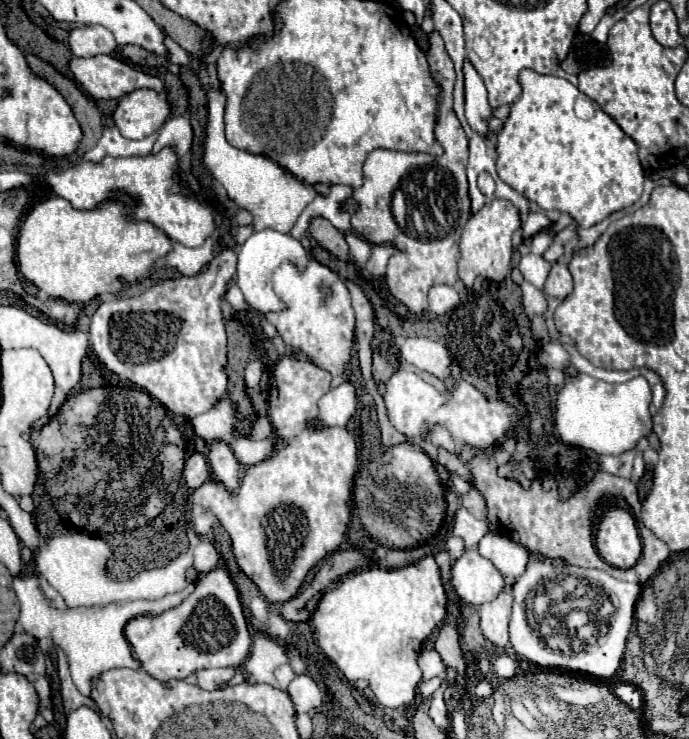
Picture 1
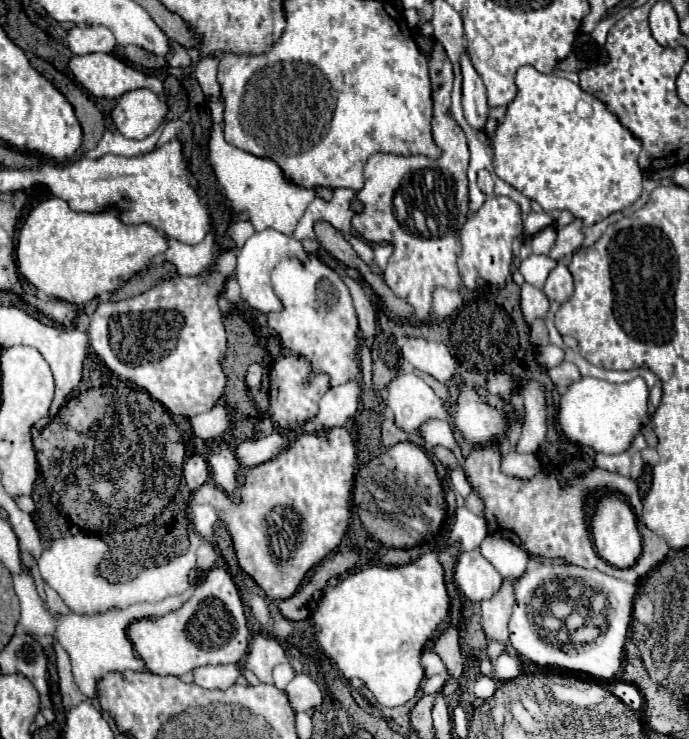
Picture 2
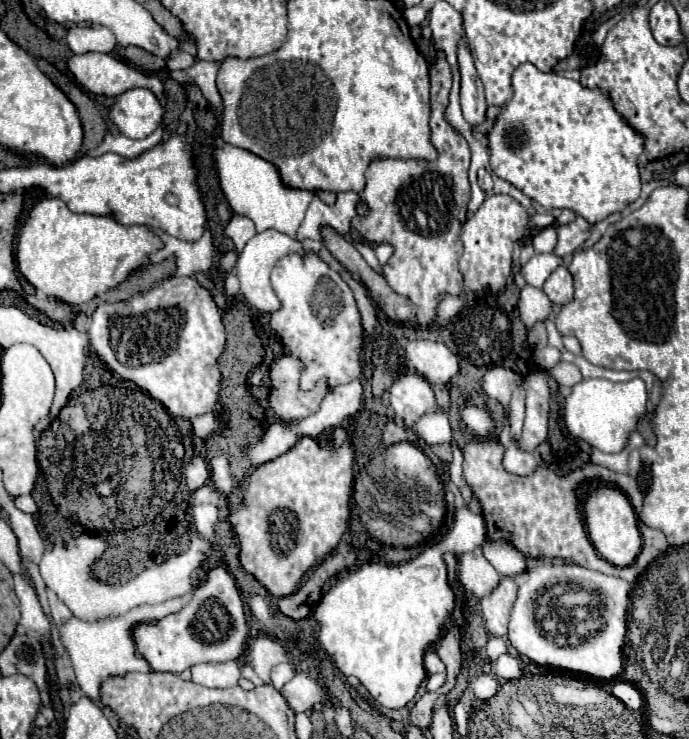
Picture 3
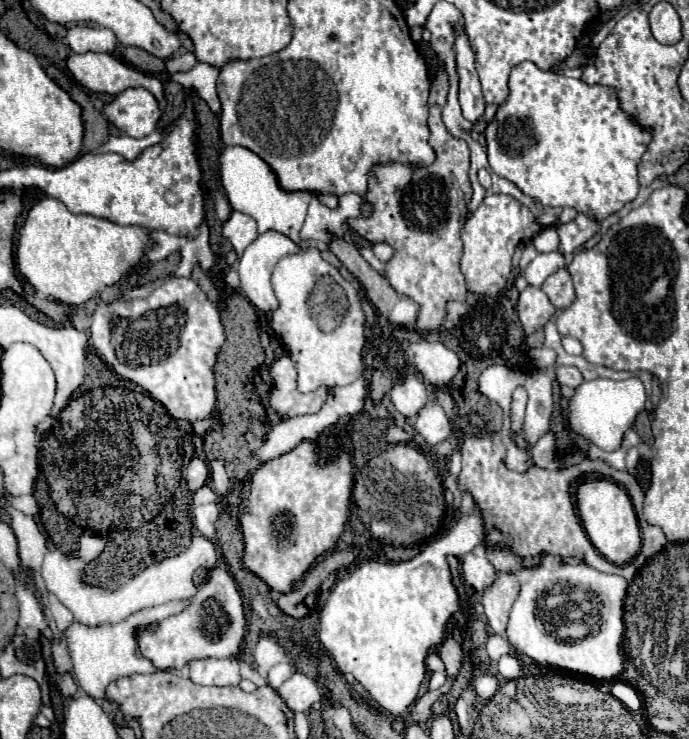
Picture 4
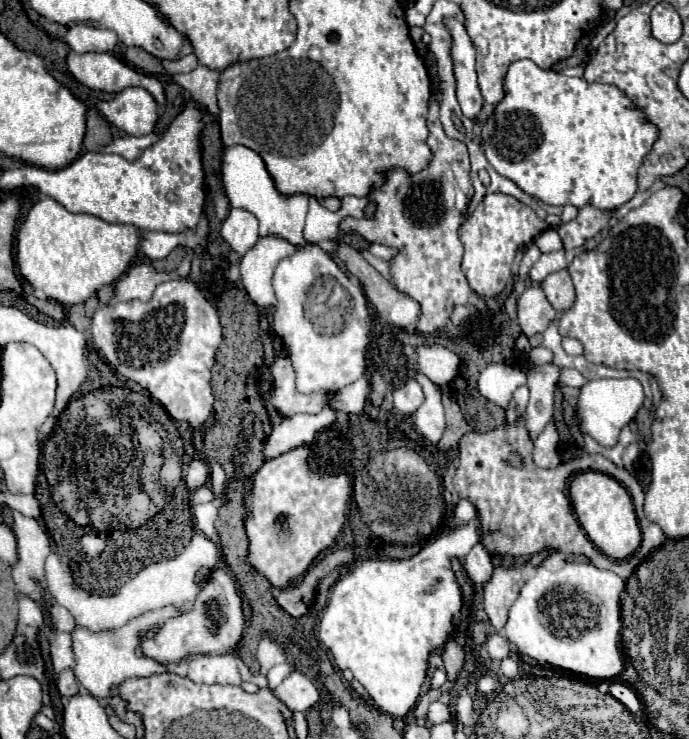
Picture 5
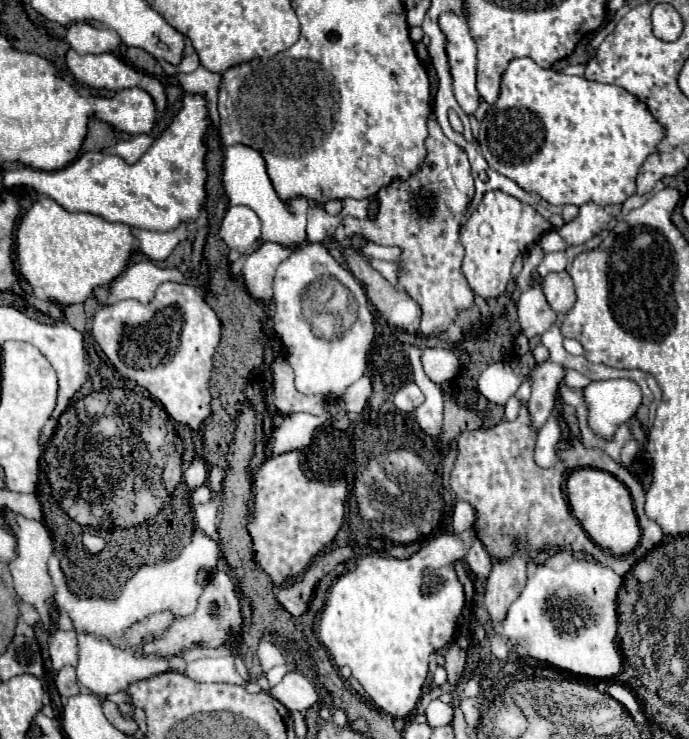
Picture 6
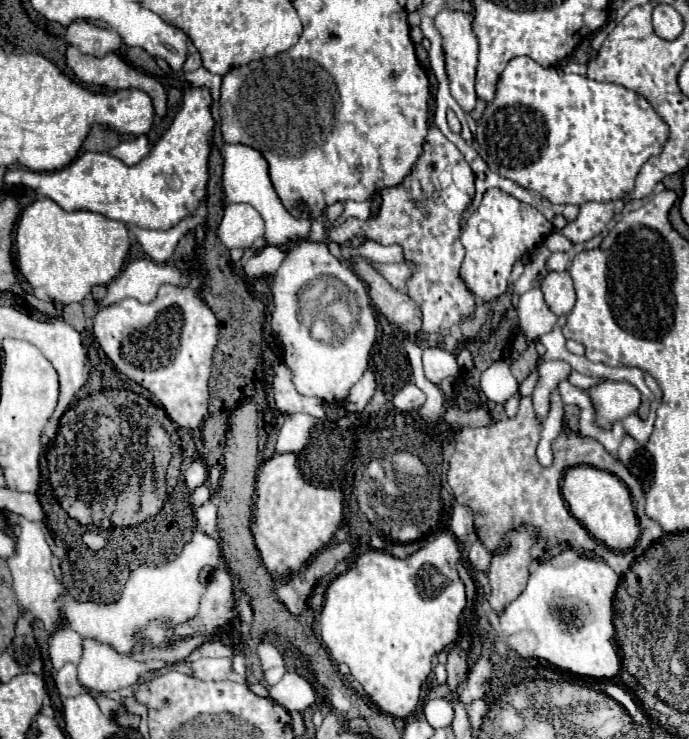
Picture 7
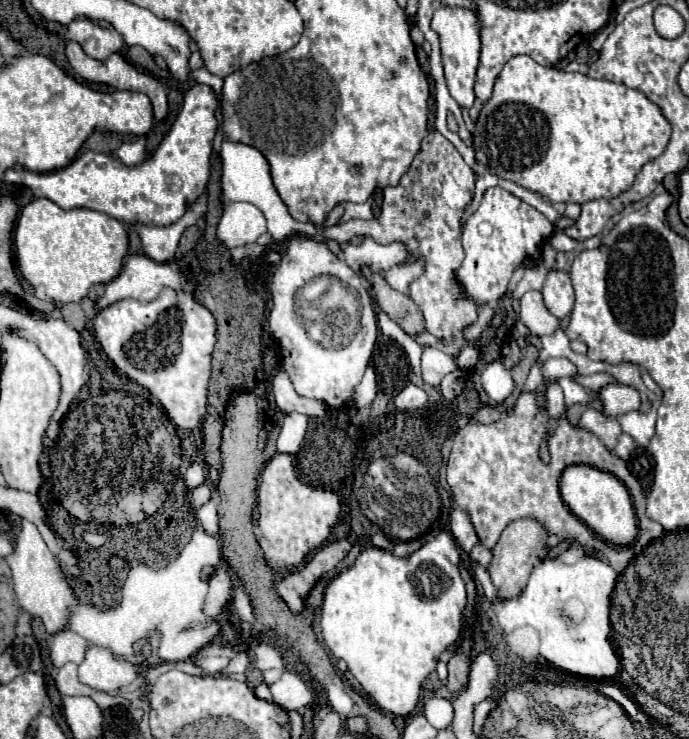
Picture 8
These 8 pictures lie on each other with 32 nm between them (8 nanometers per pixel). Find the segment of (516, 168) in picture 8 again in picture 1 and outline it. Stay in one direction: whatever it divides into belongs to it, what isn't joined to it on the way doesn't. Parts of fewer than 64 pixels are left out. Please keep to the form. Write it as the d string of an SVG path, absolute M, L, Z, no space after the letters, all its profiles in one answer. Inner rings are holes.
M524 70L520 74L520 84L522 96L512 104L512 112L504 122L502 132L498 134L496 170L500 178L530 202L538 202L542 210L570 214L580 228L590 228L602 222L608 214L632 206L642 196L646 178L634 140L626 136L622 128L606 112L602 112L596 102L588 98L576 102L580 90L564 78L542 76L532 70Z

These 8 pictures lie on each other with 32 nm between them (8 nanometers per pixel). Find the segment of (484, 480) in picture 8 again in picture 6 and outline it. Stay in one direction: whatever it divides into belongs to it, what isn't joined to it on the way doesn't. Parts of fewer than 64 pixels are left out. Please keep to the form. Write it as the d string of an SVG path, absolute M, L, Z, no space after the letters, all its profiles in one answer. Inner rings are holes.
M522 406L520 414L514 422L504 420L502 424L488 428L488 430L472 430L464 432L458 438L458 456L454 462L454 472L450 476L452 490L456 492L458 500L470 502L476 510L476 532L478 540L484 544L490 556L494 558L508 558L520 550L540 550L544 546L558 546L560 550L570 552L584 552L590 554L598 564L612 568L618 576L626 576L636 562L644 558L648 550L658 546L664 538L662 528L644 516L644 490L636 482L636 478L612 458L604 456L598 448L586 448L578 440L560 440L556 444L556 452L560 462L554 468L540 468L536 466L532 454L536 444L536 432L530 428L530 414L528 408ZM578 468L594 468L610 472L618 478L634 498L634 508L638 514L642 538L638 548L628 556L616 558L596 546L574 514L568 514L568 500L564 494L566 476Z

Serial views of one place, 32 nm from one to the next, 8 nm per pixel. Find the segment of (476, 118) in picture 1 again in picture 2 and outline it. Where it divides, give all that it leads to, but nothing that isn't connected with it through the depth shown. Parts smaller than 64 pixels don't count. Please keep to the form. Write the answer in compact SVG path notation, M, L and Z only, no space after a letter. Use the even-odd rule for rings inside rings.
M468 54L462 56L462 106L464 106L464 116L468 120L468 124L474 130L484 130L486 120L488 120L488 102L486 102L486 88L478 76L478 72L474 70Z

